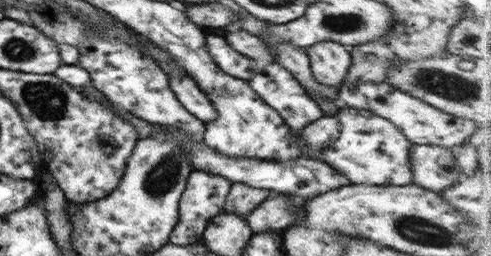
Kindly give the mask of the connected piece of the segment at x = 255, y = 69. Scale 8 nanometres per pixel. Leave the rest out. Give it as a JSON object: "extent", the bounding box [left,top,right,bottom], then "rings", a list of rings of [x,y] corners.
{"extent":[205,35,262,81],"rings":[[[207,35],[206,38],[207,44],[205,46],[207,46],[207,52],[225,74],[248,81],[260,71],[262,65],[256,60],[233,50],[225,42],[225,37]]]}

